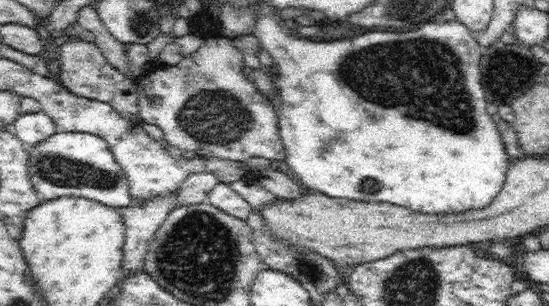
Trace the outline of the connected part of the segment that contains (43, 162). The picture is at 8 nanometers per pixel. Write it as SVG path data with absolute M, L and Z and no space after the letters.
M56 132L26 149L31 187L41 202L70 195L96 200L113 208L132 204L124 171L115 162L107 142L94 133Z

